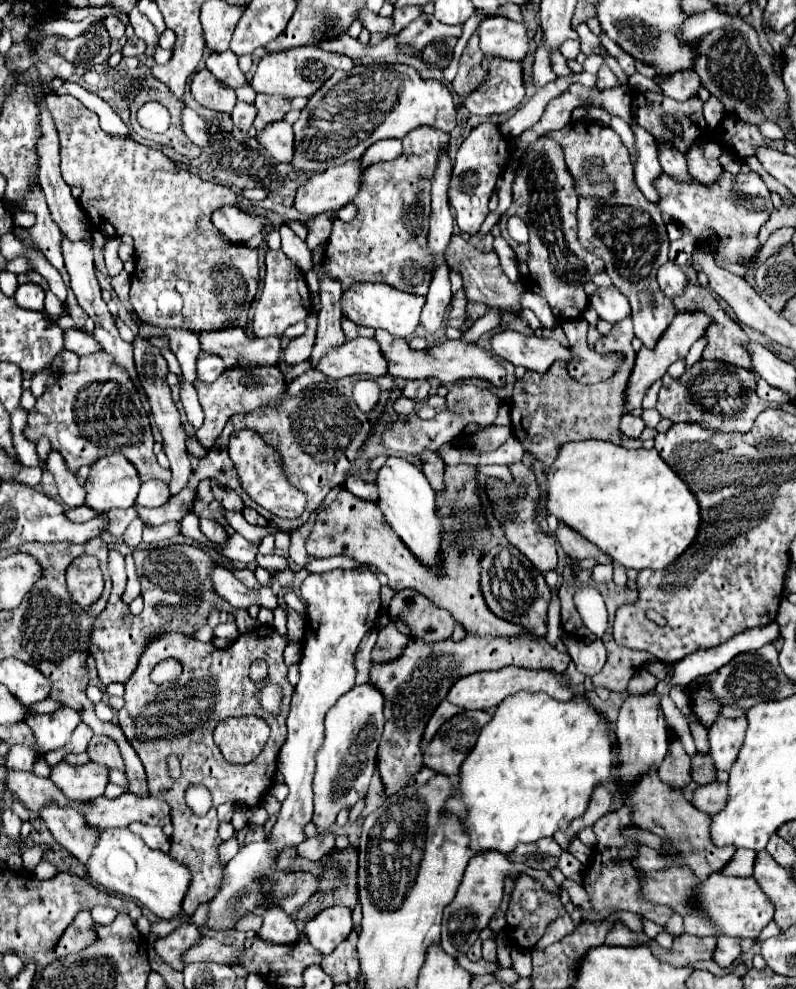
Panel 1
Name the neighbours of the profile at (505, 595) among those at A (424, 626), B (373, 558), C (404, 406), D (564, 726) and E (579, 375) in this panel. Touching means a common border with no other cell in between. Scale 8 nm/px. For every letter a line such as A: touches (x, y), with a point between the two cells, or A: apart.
A: apart
B: touches (487, 605)
C: apart
D: apart
E: apart

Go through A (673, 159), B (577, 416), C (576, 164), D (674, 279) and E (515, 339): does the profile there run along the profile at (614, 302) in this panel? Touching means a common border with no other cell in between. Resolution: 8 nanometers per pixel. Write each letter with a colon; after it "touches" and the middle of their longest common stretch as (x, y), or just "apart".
A: apart
B: touches (621, 319)
C: touches (625, 296)
D: apart
E: apart

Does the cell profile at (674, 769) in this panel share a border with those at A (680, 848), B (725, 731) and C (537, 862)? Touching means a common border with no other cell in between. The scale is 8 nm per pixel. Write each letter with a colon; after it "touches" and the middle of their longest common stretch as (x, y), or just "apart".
A: touches (667, 784)
B: apart
C: apart

